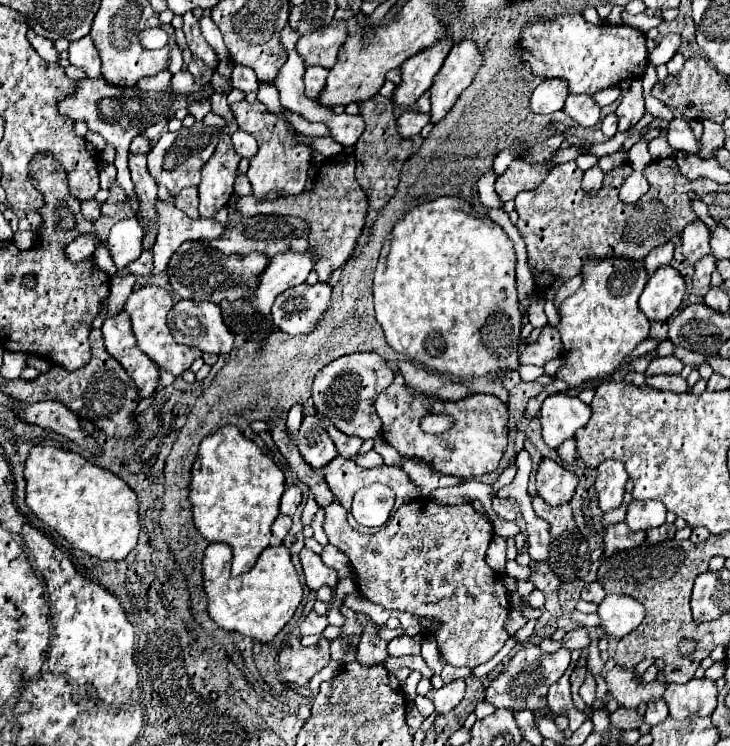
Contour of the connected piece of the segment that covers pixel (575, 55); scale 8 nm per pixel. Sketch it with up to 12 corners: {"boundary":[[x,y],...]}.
{"boundary":[[582,14],[530,24],[536,76],[596,94],[646,74],[644,32]]}

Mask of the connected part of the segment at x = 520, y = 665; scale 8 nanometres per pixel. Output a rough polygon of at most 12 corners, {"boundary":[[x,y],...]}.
{"boundary":[[524,646],[492,680],[484,700],[506,710],[542,710],[566,672],[570,650]]}

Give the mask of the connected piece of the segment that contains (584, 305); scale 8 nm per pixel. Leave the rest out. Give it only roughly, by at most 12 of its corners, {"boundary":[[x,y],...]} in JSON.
{"boundary":[[588,260],[558,306],[570,388],[648,338],[642,262]]}

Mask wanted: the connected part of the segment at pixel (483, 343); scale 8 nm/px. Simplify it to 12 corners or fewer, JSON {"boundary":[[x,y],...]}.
{"boundary":[[412,208],[374,274],[388,346],[462,380],[516,370],[508,234]]}

